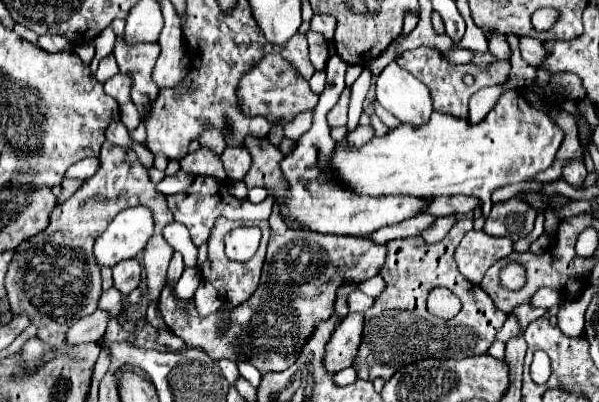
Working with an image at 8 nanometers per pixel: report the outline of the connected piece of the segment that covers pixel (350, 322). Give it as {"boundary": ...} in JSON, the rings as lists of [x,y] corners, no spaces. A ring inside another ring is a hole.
{"boundary":[[[348,313],[342,323],[336,327],[336,333],[326,347],[326,369],[340,371],[350,367],[356,359],[356,349],[360,347],[364,327],[364,313]]]}

